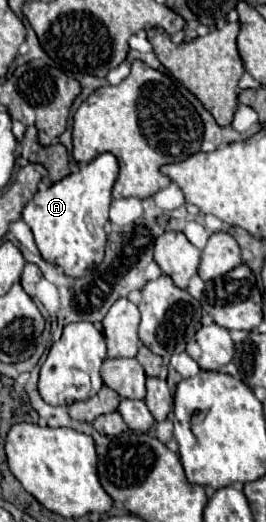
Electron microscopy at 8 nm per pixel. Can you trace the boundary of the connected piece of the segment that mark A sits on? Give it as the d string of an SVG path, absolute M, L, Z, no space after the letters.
M101 153L90 163L80 164L77 173L38 190L23 209L23 221L31 227L43 259L59 265L69 277L79 277L103 261L107 243L105 225L109 221L111 189L117 175L117 157L113 153Z

